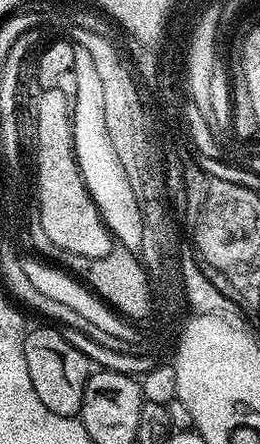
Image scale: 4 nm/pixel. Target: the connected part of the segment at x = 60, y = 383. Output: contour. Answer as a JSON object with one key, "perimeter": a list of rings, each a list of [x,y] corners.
{"perimeter":[[[31,328],[27,332],[24,359],[28,359],[28,375],[36,395],[40,395],[40,403],[44,403],[48,411],[56,411],[56,415],[65,417],[78,417],[82,411],[84,387],[90,378],[92,366],[89,359],[65,337],[65,332],[54,329]]]}

